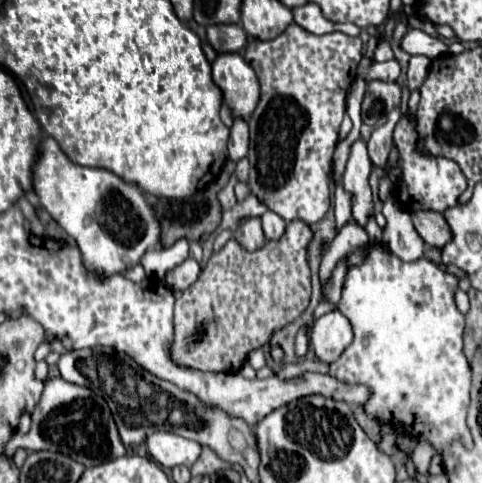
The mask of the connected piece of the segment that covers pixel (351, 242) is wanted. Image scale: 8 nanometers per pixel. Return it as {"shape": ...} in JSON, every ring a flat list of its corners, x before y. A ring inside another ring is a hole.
{"shape":[[348,220,340,232,336,234,336,238,332,240,330,248,324,252,322,256,322,264,320,264,320,284,324,288,324,284,328,282,328,276,332,274,334,266,338,264,338,260,348,254,350,250,362,246,362,244,368,244,368,236,366,232,354,222,354,220]]}

